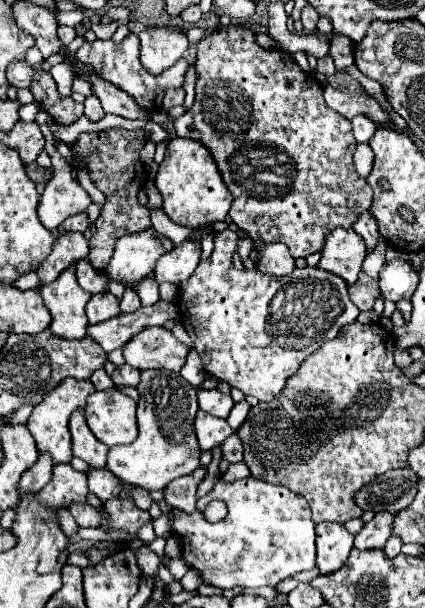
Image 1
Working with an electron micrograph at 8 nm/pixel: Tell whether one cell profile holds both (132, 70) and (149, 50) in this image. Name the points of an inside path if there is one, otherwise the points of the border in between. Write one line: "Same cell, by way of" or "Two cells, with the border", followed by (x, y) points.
Two cells, with the border (138, 35), (140, 63), (146, 71), (149, 71), (149, 74), (161, 75), (183, 58)

